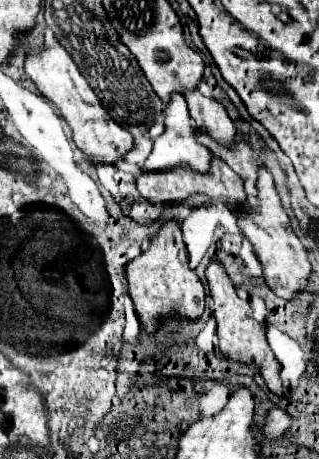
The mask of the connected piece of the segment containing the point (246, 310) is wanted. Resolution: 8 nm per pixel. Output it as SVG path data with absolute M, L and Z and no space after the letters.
M210 260L208 268L206 268L206 280L208 280L208 288L210 288L210 296L214 300L212 306L212 316L218 322L218 338L220 338L220 350L222 354L226 354L226 358L238 360L238 362L246 362L246 364L256 364L260 366L260 374L266 380L270 392L282 396L282 382L280 382L280 364L274 356L274 352L268 346L266 340L266 330L260 322L256 322L252 318L252 308L246 300L242 300L236 294L234 284L230 282L224 266L220 260Z

